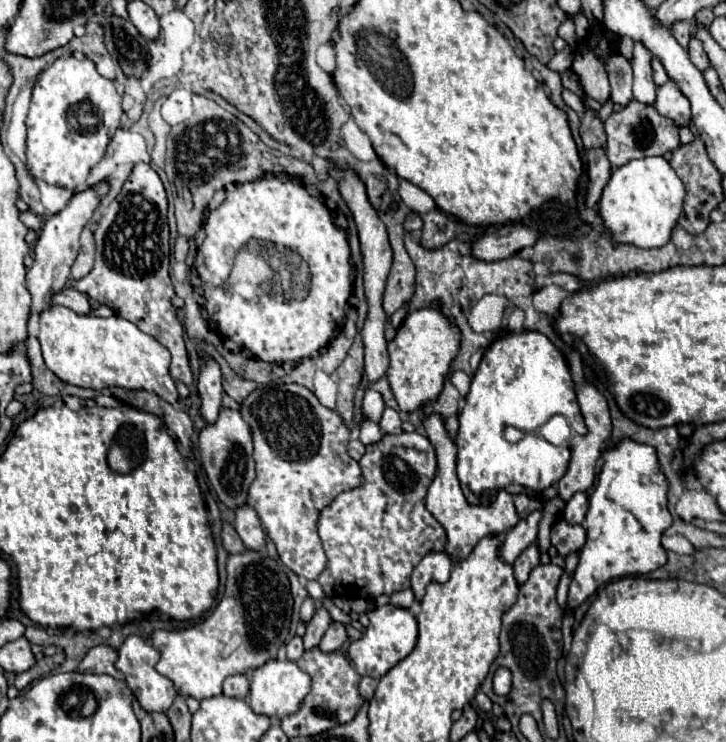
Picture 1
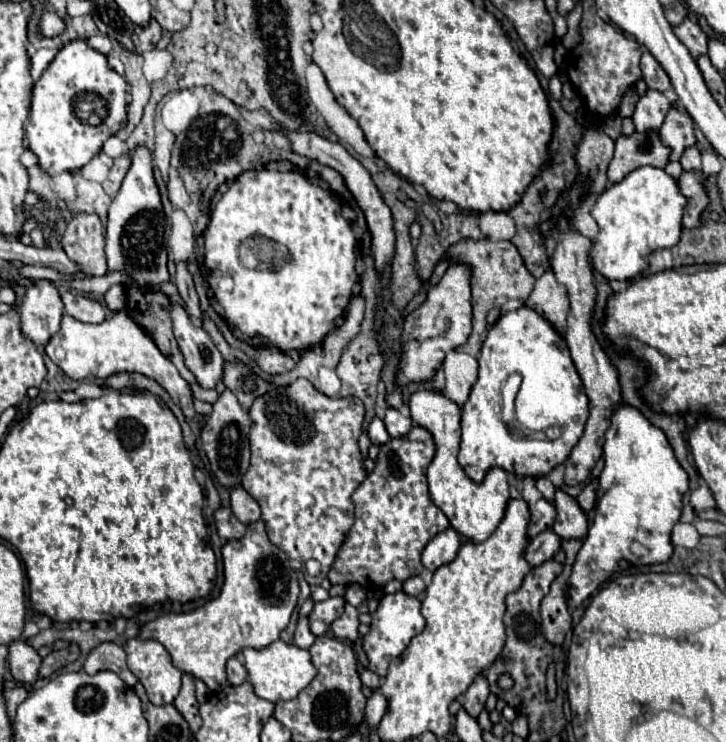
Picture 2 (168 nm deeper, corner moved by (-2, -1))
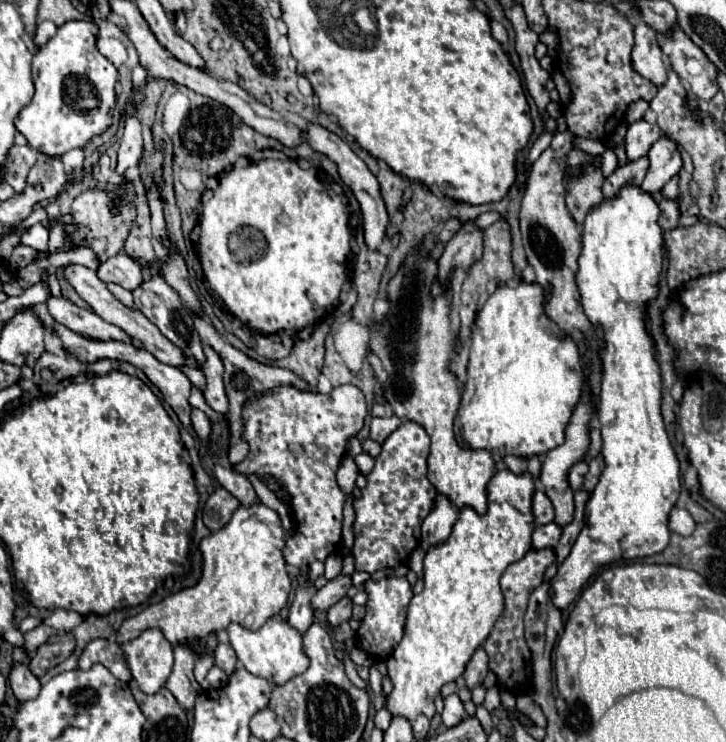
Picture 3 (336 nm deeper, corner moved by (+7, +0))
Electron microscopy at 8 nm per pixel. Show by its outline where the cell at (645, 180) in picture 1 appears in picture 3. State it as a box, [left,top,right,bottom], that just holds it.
[551,183,681,609]

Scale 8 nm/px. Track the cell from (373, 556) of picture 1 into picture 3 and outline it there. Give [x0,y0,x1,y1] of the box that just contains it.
[353,421,435,573]

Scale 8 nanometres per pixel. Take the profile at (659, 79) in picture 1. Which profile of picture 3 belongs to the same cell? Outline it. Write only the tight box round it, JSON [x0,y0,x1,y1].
[631,21,667,87]

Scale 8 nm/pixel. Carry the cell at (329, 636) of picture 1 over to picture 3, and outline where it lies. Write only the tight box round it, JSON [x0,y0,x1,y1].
[327,597,353,627]

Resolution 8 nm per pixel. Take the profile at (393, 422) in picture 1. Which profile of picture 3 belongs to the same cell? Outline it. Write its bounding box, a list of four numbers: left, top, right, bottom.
[371,415,401,443]

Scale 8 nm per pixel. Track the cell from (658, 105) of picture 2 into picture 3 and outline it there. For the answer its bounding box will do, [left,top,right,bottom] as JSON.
[625,119,661,159]

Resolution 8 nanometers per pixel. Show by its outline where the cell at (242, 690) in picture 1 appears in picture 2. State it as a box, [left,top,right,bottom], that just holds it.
[226,656,248,686]

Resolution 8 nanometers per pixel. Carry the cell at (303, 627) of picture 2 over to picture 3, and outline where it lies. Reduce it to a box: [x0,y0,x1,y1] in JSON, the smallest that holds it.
[287,569,315,635]

